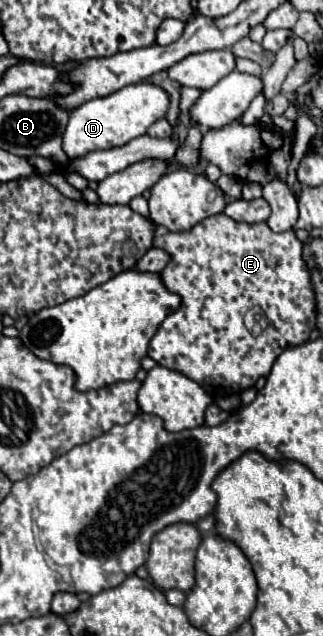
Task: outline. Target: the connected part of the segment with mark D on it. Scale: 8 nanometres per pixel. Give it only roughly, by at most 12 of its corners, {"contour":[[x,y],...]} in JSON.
{"contour":[[125,85],[71,111],[63,151],[79,159],[145,135],[167,93]]}

